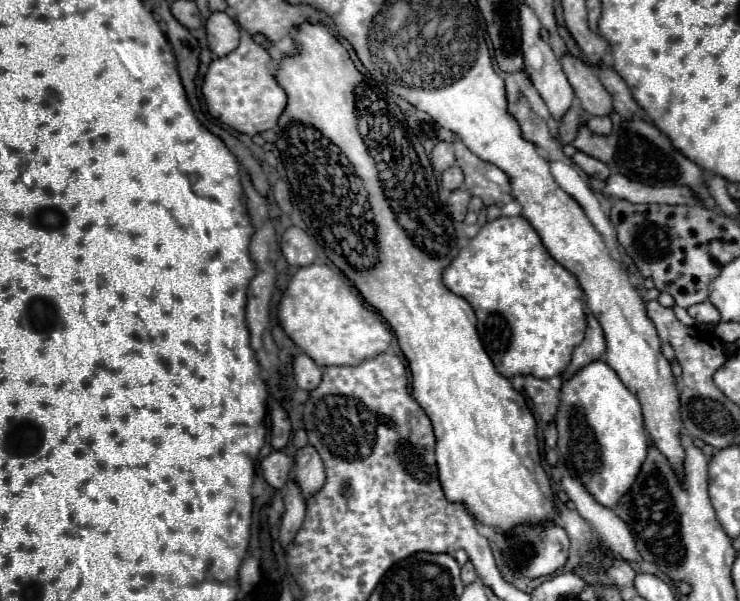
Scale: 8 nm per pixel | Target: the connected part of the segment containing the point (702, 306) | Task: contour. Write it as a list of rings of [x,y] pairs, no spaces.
[[[700,302],[700,304],[690,306],[688,314],[692,318],[696,318],[700,324],[712,324],[712,326],[716,326],[720,322],[720,314],[718,314],[718,310],[710,302]]]

